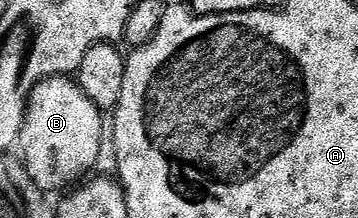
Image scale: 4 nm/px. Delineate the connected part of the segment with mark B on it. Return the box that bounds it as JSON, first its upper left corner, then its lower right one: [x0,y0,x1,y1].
[18,76,103,190]

